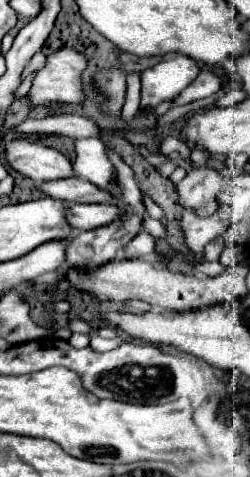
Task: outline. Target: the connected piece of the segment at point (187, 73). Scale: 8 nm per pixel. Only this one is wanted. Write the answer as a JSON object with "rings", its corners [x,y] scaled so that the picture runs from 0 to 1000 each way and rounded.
{"rings":[[[688,115],[568,153],[568,203],[560,229],[592,233],[656,212],[704,216],[712,199],[768,178],[800,136],[744,115]]]}

